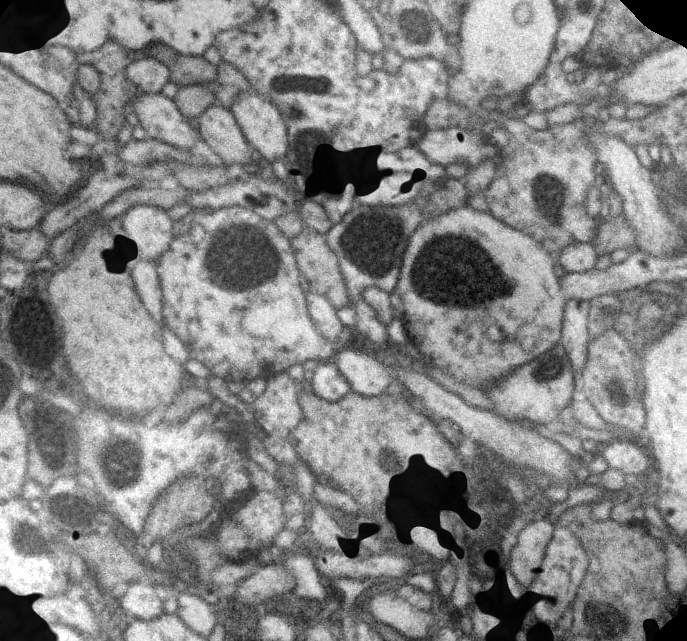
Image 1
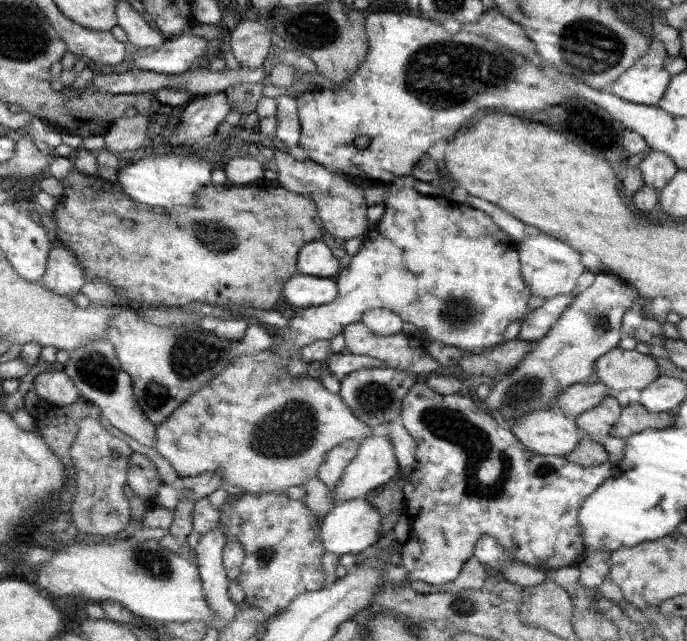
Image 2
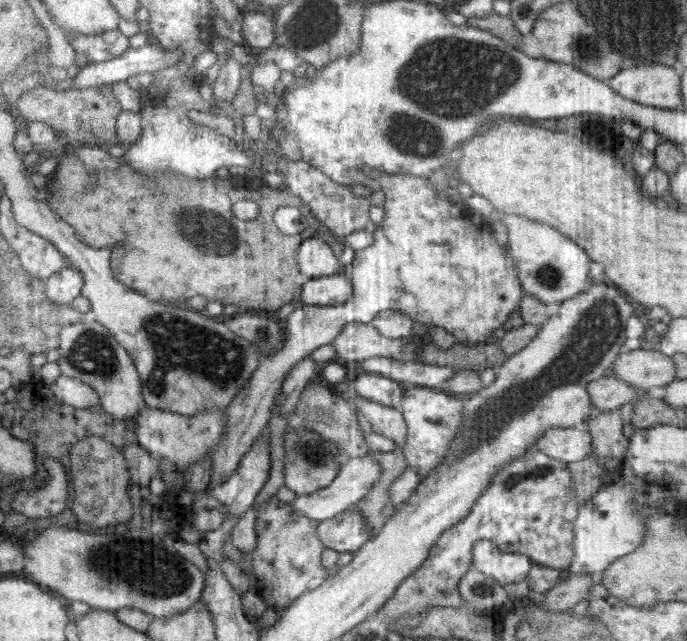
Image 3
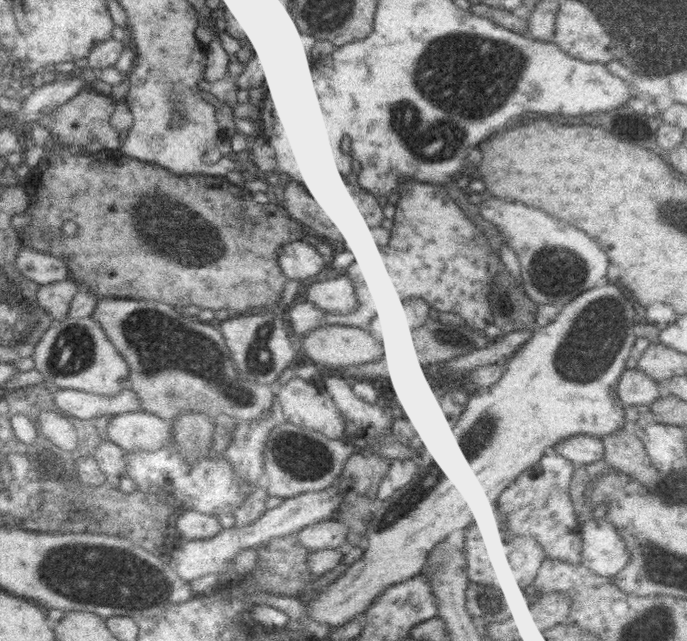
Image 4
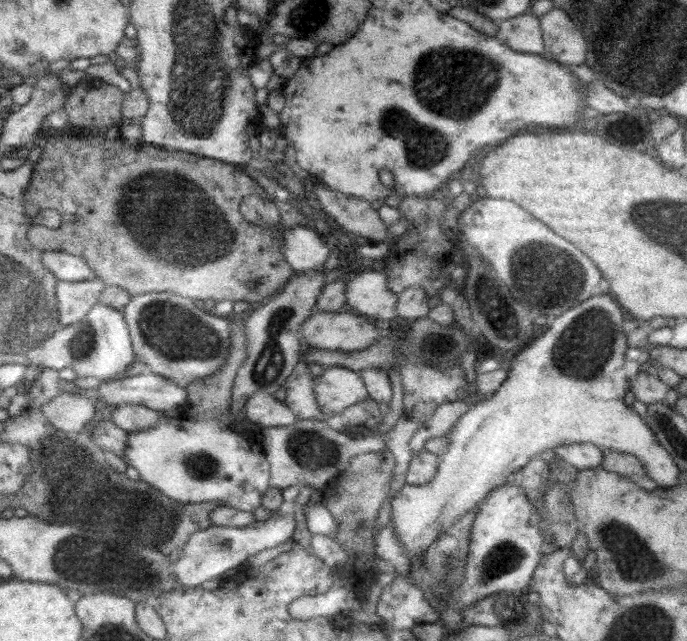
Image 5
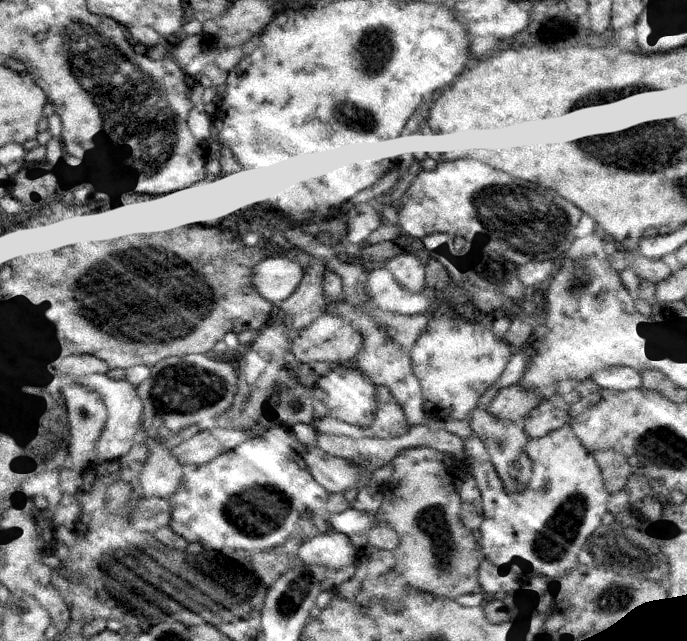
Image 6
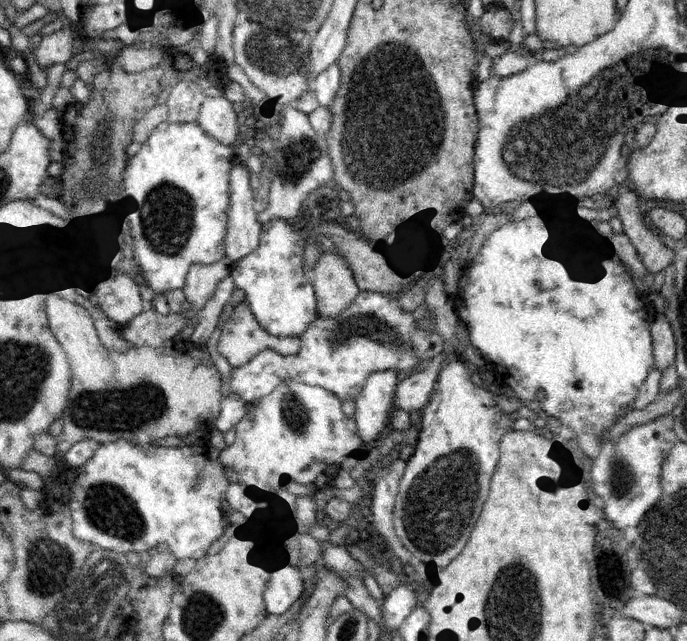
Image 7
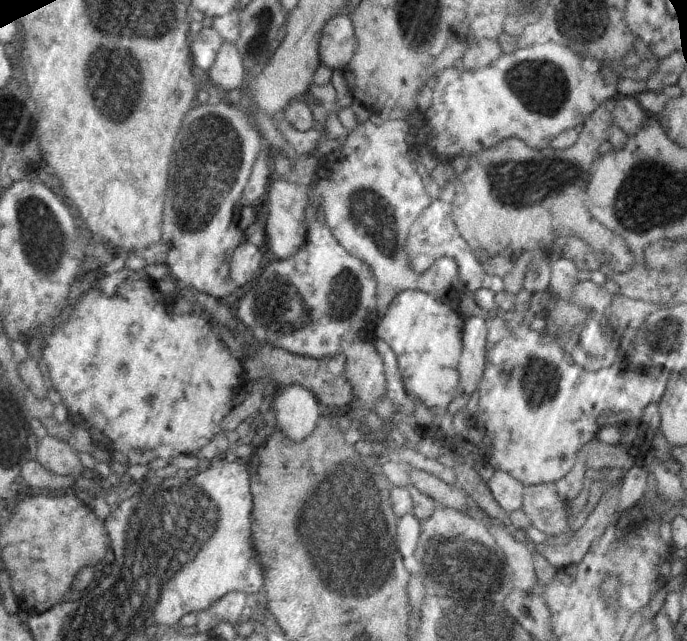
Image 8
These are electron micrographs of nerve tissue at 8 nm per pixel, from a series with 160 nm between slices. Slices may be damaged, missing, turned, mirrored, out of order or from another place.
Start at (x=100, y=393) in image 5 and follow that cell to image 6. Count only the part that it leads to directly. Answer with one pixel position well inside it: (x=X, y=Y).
(x=204, y=446)

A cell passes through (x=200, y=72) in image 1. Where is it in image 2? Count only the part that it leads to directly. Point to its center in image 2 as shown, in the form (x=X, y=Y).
(x=634, y=417)

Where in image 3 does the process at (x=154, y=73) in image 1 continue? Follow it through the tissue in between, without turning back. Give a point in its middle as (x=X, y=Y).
(x=686, y=393)

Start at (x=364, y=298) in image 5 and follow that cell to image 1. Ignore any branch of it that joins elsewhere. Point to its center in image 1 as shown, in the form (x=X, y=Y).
(x=368, y=377)

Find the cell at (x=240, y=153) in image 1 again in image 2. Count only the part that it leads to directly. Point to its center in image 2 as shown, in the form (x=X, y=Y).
(x=578, y=398)

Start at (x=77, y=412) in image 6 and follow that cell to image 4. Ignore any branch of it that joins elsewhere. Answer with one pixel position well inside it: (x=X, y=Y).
(x=55, y=298)

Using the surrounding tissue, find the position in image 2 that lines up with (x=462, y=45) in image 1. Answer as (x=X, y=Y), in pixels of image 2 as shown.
(x=418, y=611)

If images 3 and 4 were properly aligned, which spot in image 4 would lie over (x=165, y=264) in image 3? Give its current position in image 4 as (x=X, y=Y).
(x=152, y=270)

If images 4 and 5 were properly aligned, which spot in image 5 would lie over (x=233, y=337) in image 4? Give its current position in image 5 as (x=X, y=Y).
(x=244, y=331)

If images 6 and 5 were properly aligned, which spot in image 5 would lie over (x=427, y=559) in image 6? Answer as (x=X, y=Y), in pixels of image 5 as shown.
(x=346, y=565)

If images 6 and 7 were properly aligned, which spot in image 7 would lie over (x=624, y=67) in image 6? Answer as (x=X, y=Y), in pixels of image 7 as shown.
(x=562, y=622)

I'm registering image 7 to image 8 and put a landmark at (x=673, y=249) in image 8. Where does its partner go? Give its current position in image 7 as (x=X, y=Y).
(x=6, y=317)

